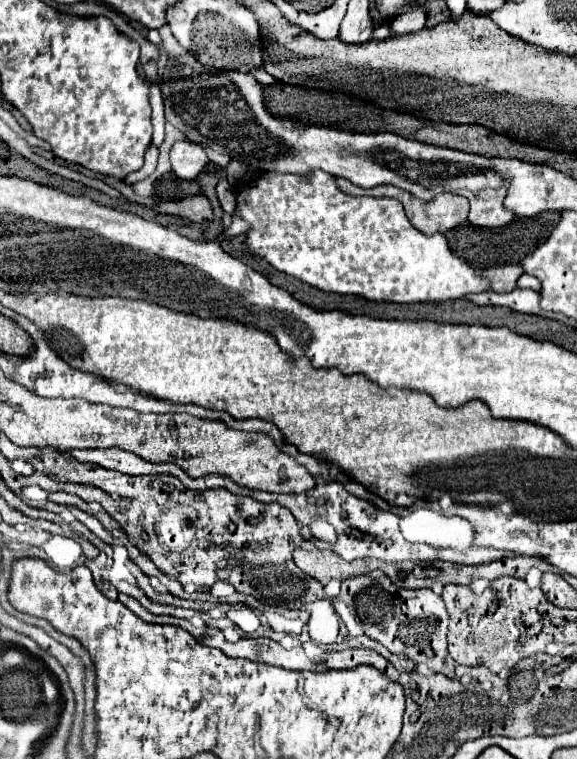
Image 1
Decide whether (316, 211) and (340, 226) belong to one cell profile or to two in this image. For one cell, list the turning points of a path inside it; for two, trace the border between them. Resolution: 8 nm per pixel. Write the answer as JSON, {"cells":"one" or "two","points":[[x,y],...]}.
{"cells":"one","points":[[328,217]]}

